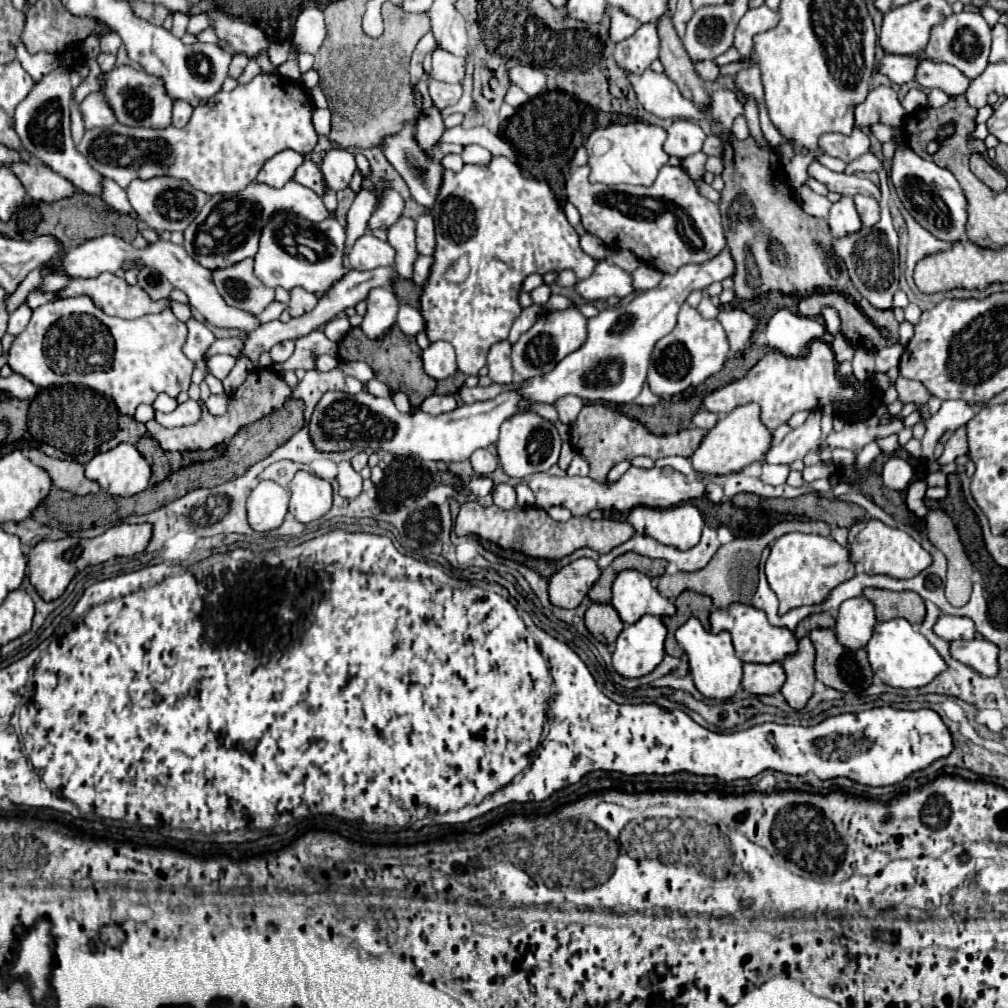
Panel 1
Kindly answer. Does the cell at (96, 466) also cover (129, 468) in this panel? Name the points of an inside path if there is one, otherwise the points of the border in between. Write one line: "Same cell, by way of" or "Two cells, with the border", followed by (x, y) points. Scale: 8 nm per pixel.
Same cell, by way of (107, 468)

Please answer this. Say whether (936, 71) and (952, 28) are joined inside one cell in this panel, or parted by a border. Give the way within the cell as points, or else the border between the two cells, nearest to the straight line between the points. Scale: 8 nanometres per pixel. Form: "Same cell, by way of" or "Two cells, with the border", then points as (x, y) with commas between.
Two cells, with the border (923, 56), (955, 66), (971, 81)

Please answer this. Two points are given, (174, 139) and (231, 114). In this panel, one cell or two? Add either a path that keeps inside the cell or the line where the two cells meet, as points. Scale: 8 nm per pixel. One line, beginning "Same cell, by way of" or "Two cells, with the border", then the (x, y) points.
Same cell, by way of (231, 124)

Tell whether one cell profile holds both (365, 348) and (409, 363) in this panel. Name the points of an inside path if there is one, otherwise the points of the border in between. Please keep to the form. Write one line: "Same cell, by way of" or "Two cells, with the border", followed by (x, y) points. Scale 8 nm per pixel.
Same cell, by way of (387, 363)

